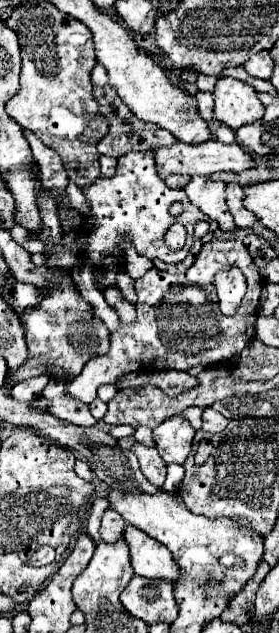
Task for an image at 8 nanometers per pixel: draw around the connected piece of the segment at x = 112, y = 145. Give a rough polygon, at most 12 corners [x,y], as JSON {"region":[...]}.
{"region":[[102,65],[92,85],[110,133],[98,143],[102,155],[170,147],[170,131],[142,123],[124,107]]}

